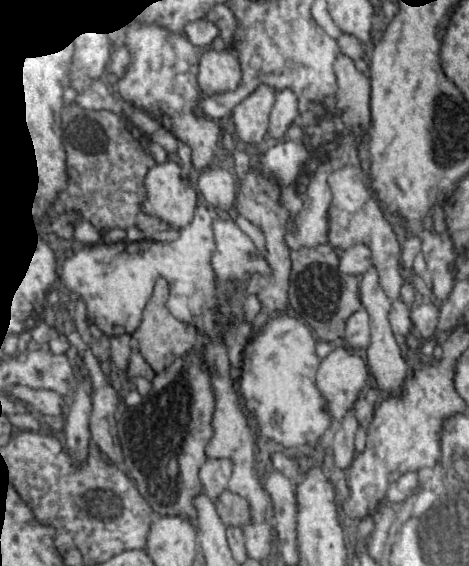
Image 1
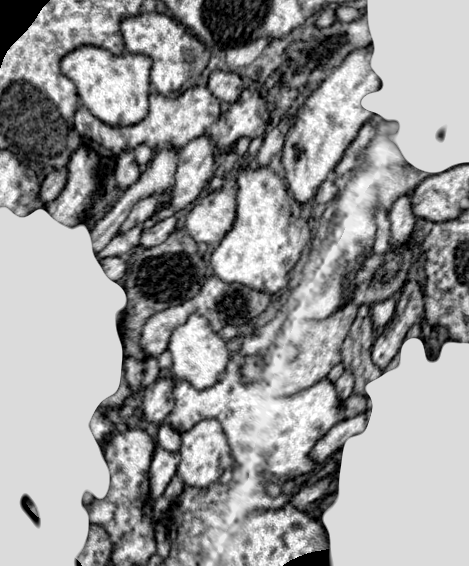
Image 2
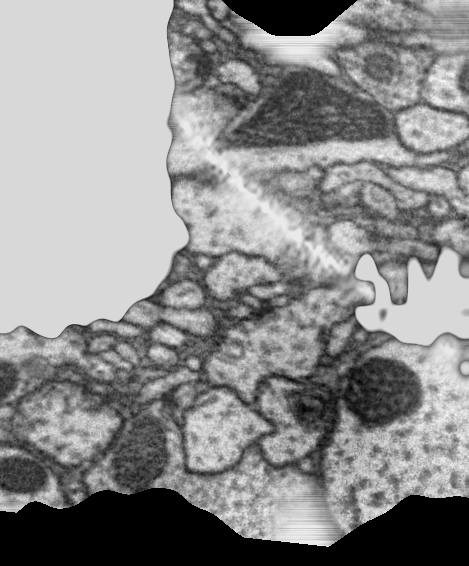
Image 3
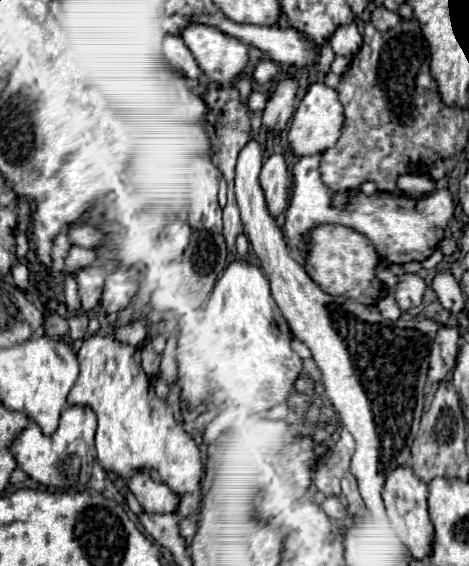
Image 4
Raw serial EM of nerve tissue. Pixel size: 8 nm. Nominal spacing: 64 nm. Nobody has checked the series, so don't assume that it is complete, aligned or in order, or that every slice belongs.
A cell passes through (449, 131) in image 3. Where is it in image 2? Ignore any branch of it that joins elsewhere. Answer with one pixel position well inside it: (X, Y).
(441, 196)

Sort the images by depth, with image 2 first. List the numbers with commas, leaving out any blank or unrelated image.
2, 1, 3, 4

